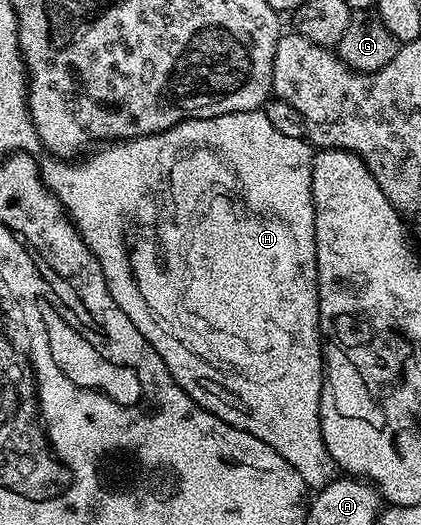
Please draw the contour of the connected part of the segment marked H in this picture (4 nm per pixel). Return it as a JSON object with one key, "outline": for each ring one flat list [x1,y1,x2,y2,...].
{"outline":[[259,109,244,113,224,113,220,117,208,117,207,119,185,119,182,123,177,123,172,129,161,131,155,135,107,142,105,145,99,146,93,153,87,154,85,156,86,163,46,157,46,160,44,158,41,160,40,174,42,182,57,197,63,211,69,215,70,222,73,223,74,230,84,241,84,245,88,245,88,249,94,254,96,261,100,261,100,269,104,273,106,287,112,293,112,301,116,301,116,305,120,305,120,309,124,309,124,313,128,313,128,321,132,321,132,325,136,325,136,329,140,329,140,333,144,333,144,337,150,342,152,349,156,349,156,353,160,353,164,365,168,365,168,373,172,373,172,377,178,382,180,389,184,389,184,393,188,393,188,397,192,397,192,401,203,407,205,411,220,417,220,421,224,421,236,429,244,429,244,433,252,433,252,437,264,441,264,445,272,445,272,449,276,449,276,453,280,453,280,457,284,457,284,461,288,461,288,465,292,465,292,469,296,473,300,473,307,488,317,489,327,487,335,479,336,468,332,461,332,453,328,453,328,445,324,445,324,437,320,429,324,343,320,338,318,329,318,291,316,288,316,264,314,262,314,198,312,197,312,165,314,161,311,144,305,138,299,137,297,139,296,136,281,131,264,112,265,110]]}

